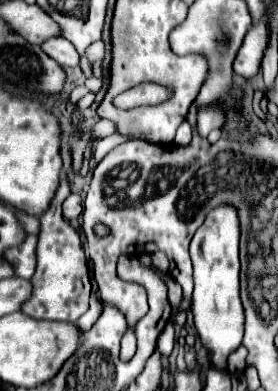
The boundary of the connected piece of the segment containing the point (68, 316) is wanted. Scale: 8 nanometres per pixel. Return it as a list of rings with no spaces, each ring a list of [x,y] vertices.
[[[62,177],[50,209],[40,217],[40,233],[36,245],[36,273],[30,279],[32,293],[28,301],[22,305],[22,313],[34,319],[76,323],[78,317],[88,311],[88,299],[92,291],[88,275],[88,259],[84,255],[78,231],[62,217],[62,201],[68,195],[70,187],[68,181]]]

